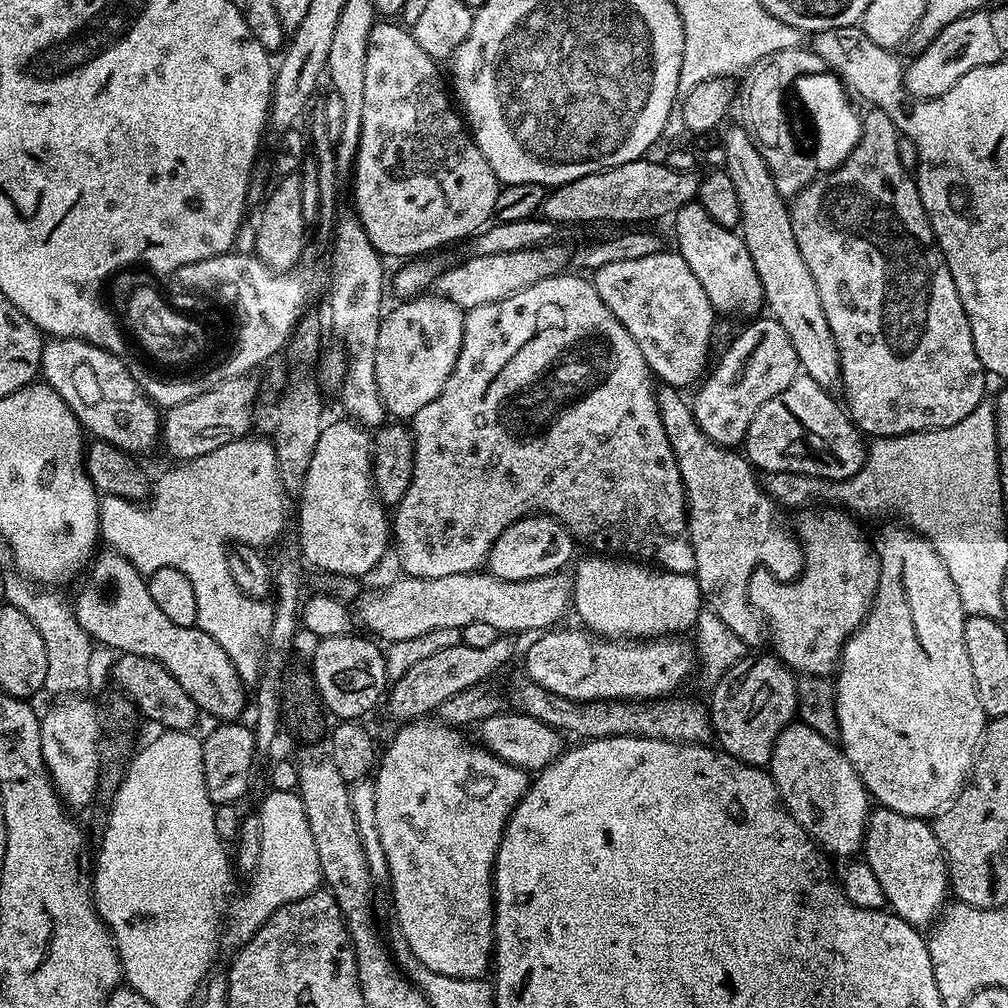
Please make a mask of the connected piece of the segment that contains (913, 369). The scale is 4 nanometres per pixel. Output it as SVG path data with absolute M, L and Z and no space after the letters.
M872 106L863 113L861 119L861 137L853 152L844 162L832 171L825 171L815 179L804 185L796 193L790 204L793 224L794 241L805 259L806 267L814 278L821 299L822 310L825 311L826 322L830 326L830 334L837 346L840 359L840 384L844 390L843 403L852 418L853 424L861 433L872 438L882 436L901 436L911 432L929 432L935 428L954 426L954 422L962 422L970 410L985 403L984 379L986 373L982 362L978 358L978 350L974 350L974 338L970 334L970 322L966 318L966 310L962 310L962 302L958 298L958 290L954 286L954 278L950 278L950 270L944 261L940 245L932 233L926 210L922 206L920 191L916 185L913 173L908 172L898 162L898 138L901 133L898 125L890 122L888 115L881 108Z

